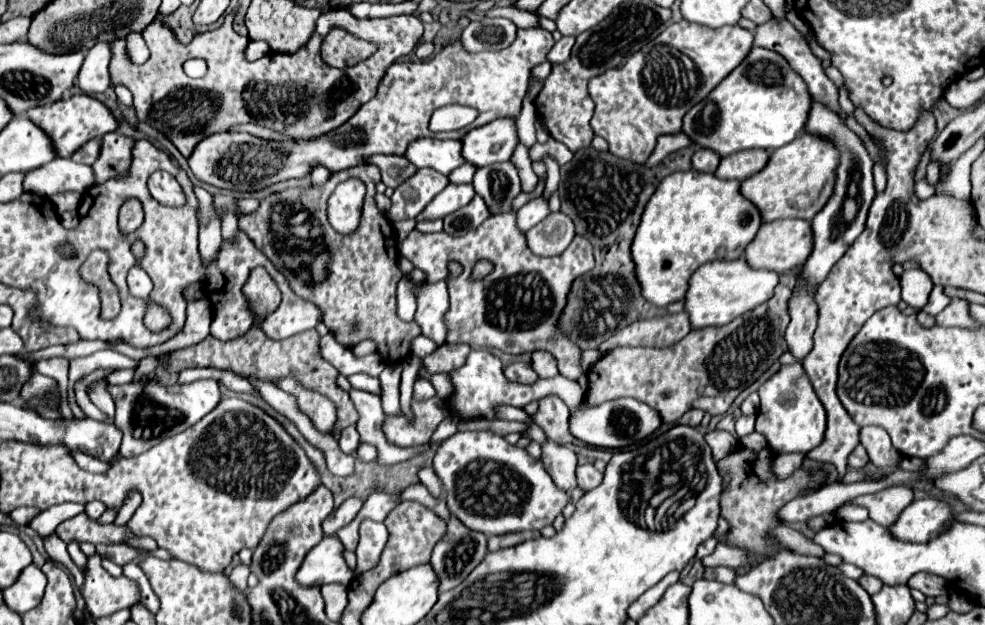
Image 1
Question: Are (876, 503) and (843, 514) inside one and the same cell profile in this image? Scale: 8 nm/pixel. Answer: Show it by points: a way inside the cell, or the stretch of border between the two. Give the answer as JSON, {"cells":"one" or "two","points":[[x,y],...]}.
{"cells":"two","points":[[851,502],[855,505],[866,507],[869,510],[870,518]]}

